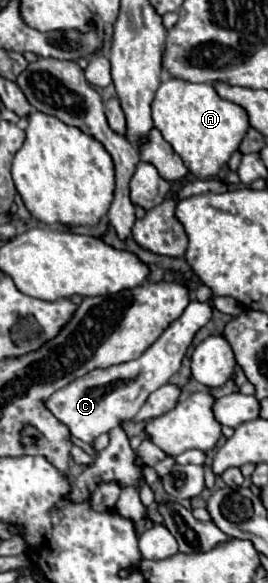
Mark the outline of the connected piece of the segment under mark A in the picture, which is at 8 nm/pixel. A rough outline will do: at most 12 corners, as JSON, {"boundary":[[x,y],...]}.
{"boundary":[[162,72],[153,124],[201,180],[227,164],[247,112]]}

